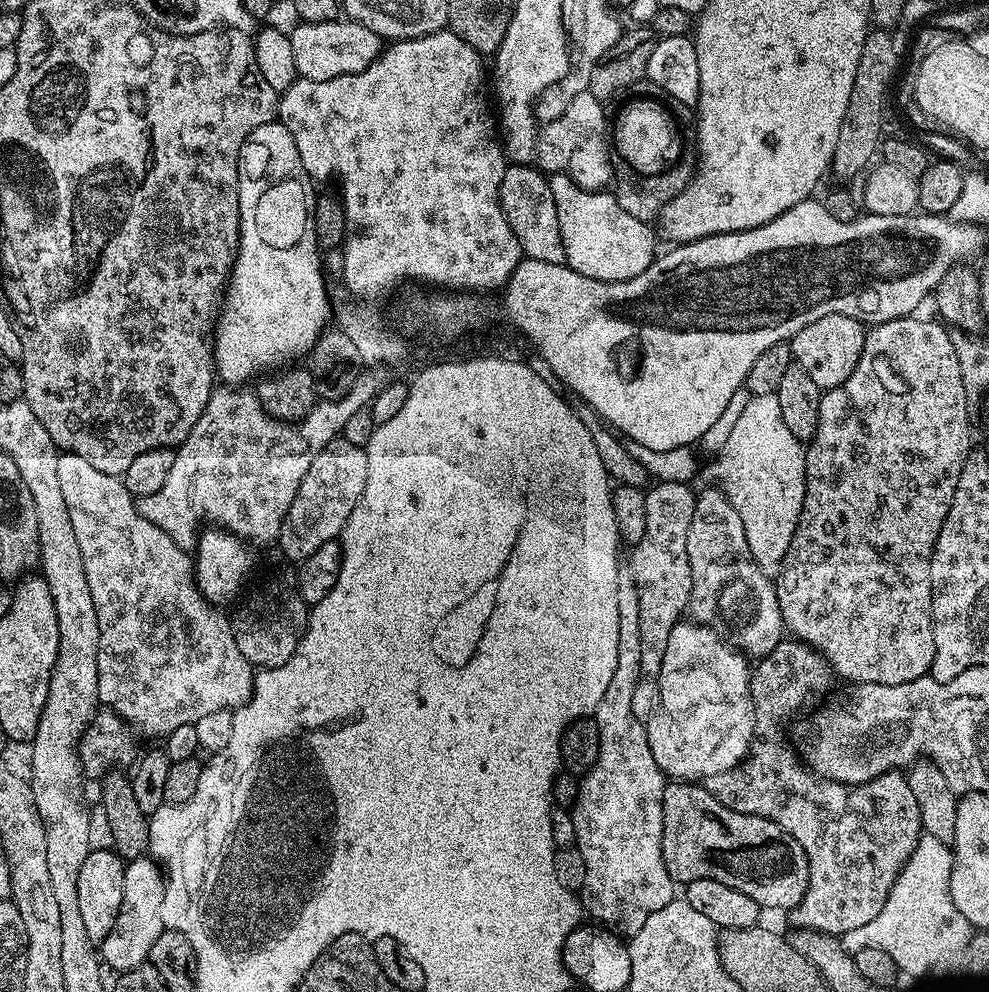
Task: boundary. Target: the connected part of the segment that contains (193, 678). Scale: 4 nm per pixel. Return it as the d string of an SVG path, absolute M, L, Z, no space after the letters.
M65 452L58 458L58 483L66 501L66 510L70 513L70 522L74 526L74 538L78 538L78 550L82 550L82 566L86 570L86 582L90 582L90 598L94 598L94 610L98 614L98 694L101 705L119 716L125 725L131 726L141 737L166 738L171 732L178 730L178 726L196 724L198 718L206 718L206 714L214 714L214 710L235 710L251 700L254 667L238 650L229 617L224 617L220 613L223 611L209 604L200 593L194 575L193 557L185 549L178 547L170 534L158 530L154 522L146 522L146 518L142 518L136 508L136 500L126 490L121 477L102 474L102 470L90 466L86 458L78 458L78 454L73 452Z

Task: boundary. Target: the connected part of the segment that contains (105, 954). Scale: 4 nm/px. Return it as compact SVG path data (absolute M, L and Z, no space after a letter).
M148 856L129 861L125 865L122 886L122 906L110 934L100 942L103 963L116 972L128 971L145 963L155 939L166 929L162 922L162 898L165 897L165 879L161 867Z

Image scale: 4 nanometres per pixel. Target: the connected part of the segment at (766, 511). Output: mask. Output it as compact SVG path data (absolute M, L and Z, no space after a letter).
M749 395L747 399L716 456L716 464L709 466L708 476L712 479L709 481L718 482L730 506L738 510L756 565L763 572L775 574L790 546L790 538L794 538L802 510L806 448L801 440L790 434L776 395Z

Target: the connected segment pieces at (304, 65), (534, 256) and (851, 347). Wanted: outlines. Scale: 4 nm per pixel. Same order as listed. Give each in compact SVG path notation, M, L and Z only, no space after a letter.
M341 18L330 22L295 25L290 35L294 46L294 66L297 73L306 80L329 80L346 74L358 74L366 70L382 51L382 38L355 20Z
M512 164L505 167L500 187L500 205L518 238L521 253L529 260L565 263L562 234L558 230L558 210L554 210L554 194L550 194L548 176L539 167Z
M826 314L826 318L818 318L818 322L810 322L798 330L790 345L795 367L806 370L810 378L814 378L814 386L827 390L846 382L850 374L854 374L854 366L858 366L858 358L864 349L865 325L854 318L846 318L846 314Z

